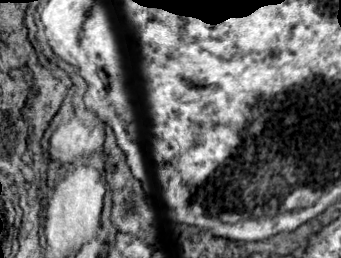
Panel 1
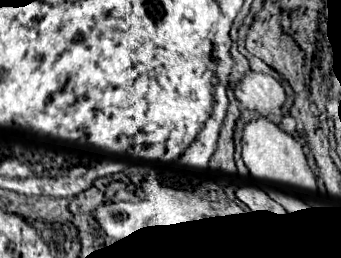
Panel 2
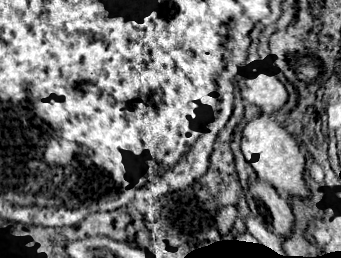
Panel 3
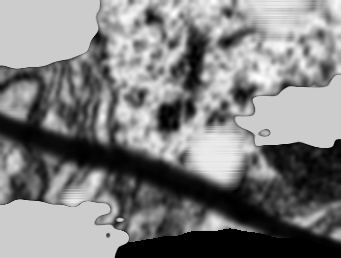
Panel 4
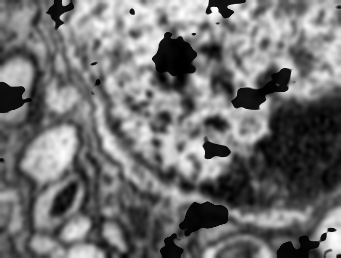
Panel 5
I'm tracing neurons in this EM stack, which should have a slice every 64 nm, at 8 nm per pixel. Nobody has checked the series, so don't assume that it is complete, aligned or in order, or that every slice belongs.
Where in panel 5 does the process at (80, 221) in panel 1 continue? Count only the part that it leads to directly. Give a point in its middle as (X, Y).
(49, 155)

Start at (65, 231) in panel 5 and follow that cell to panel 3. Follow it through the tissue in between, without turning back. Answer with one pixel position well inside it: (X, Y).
(258, 230)

